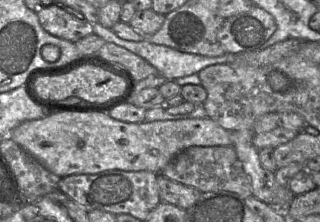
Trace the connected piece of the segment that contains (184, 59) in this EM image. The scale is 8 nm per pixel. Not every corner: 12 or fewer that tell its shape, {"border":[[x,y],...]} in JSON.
{"border":[[99,22],[93,33],[144,58],[168,80],[199,73],[217,57],[147,38],[124,40]]}

